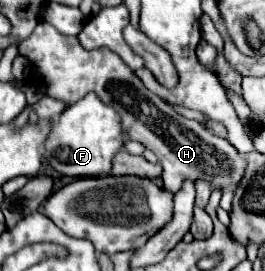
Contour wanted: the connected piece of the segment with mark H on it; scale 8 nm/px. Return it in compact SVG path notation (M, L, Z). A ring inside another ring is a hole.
M46 21L36 25L32 37L28 37L18 51L36 67L32 69L32 75L46 81L50 97L70 105L92 91L106 105L112 105L122 117L124 133L156 153L164 169L164 189L176 193L182 187L182 177L222 177L222 189L240 183L240 177L244 175L244 159L238 151L226 139L216 137L198 121L184 119L162 97L148 91L134 71L116 57L116 53L108 49L88 51L80 45L78 37L62 35Z

